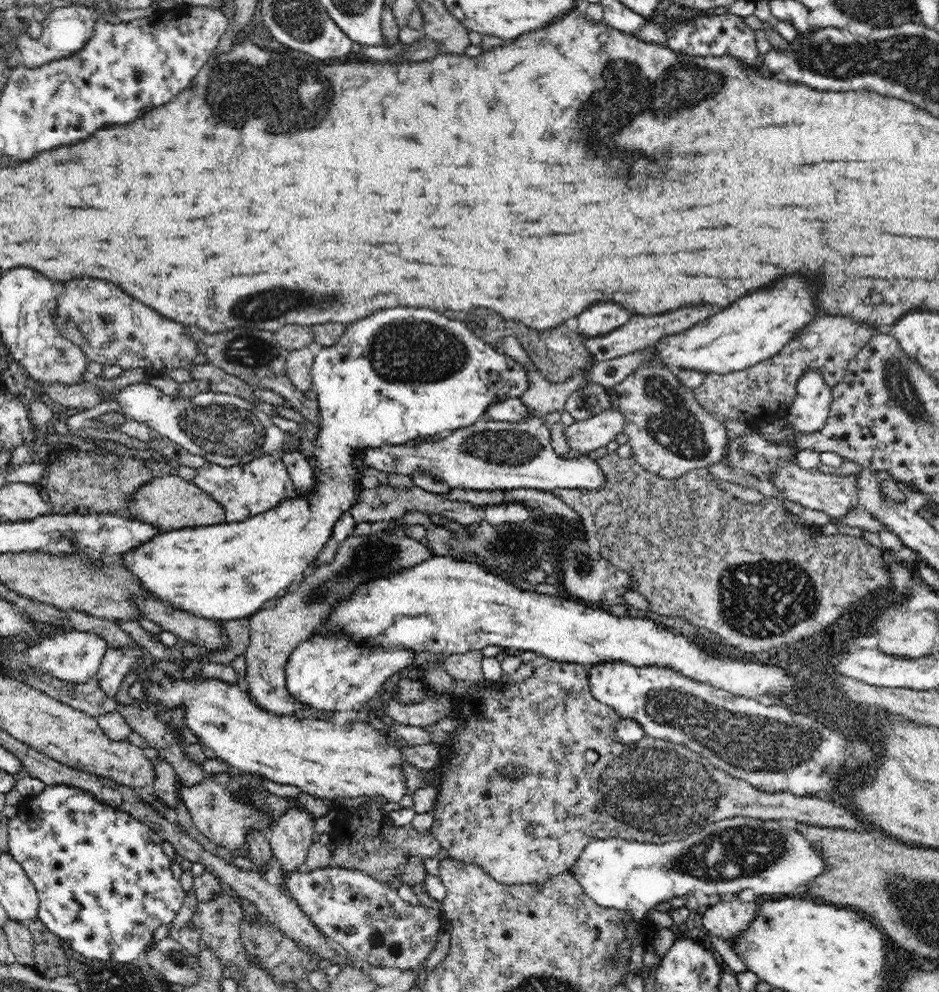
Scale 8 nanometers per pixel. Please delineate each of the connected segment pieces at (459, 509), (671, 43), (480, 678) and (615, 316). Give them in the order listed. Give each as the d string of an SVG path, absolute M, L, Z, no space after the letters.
M380 484L372 489L364 489L360 492L356 504L348 509L348 514L356 520L356 523L372 524L372 522L382 521L401 522L405 513L412 511L418 511L427 516L438 514L452 521L456 520L460 524L477 524L478 521L482 521L482 516L478 516L478 507L473 506L470 502L444 499L442 495L428 492L416 485L414 488L398 489Z
M726 11L707 13L696 16L689 23L678 24L664 30L667 37L666 46L670 51L680 56L694 57L722 57L730 56L741 58L749 66L757 66L764 74L769 71L765 67L765 56L759 53L755 30L750 28L742 17Z
M482 650L446 655L443 659L443 667L447 668L447 672L454 680L483 682L485 678L481 662L484 657Z
M592 304L578 316L577 334L583 338L599 338L624 326L631 317L624 308L616 308L616 304Z

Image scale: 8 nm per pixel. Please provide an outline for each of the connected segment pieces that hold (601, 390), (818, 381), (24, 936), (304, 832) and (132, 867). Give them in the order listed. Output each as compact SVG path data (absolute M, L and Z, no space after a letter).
M586 380L584 386L580 386L568 396L564 410L580 421L592 418L610 407L611 398L608 389Z
M815 370L804 372L798 382L798 396L786 412L786 422L804 434L814 434L827 422L832 404L832 387Z
M9 918L1 929L16 957L16 962L27 967L32 966L34 964L34 941L32 941L28 926Z
M300 807L286 809L266 835L284 876L295 874L314 840L315 819Z
M65 785L47 786L40 794L30 797L29 810L27 814L16 813L7 822L8 825L8 852L19 861L20 866L27 873L27 877L33 882L38 893L39 908L38 916L42 924L62 940L70 944L70 948L80 952L86 959L101 961L114 961L118 963L132 963L133 960L141 958L145 949L152 941L153 932L158 926L170 924L172 919L180 912L182 902L186 893L182 889L178 878L172 873L172 861L162 849L163 837L149 828L148 825L136 820L130 813L118 811L112 806L102 803L86 791L68 788Z

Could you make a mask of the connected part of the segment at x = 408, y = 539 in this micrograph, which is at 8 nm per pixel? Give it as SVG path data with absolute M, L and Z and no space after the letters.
M382 531L361 536L350 535L338 546L332 561L321 563L314 572L310 572L308 575L304 574L288 592L276 600L272 608L259 610L250 616L250 646L244 654L246 674L243 676L248 684L244 689L250 691L251 696L260 707L268 709L272 713L290 716L300 708L307 708L307 704L301 704L287 689L285 668L292 652L295 652L302 641L309 640L309 636L316 632L320 624L323 624L331 608L339 600L347 599L354 591L358 590L358 586L362 586L366 582L374 583L378 579L390 579L391 576L407 571L408 568L414 568L416 564L421 564L432 556L434 554L424 544L424 540L414 540L409 534L392 534L392 532Z

